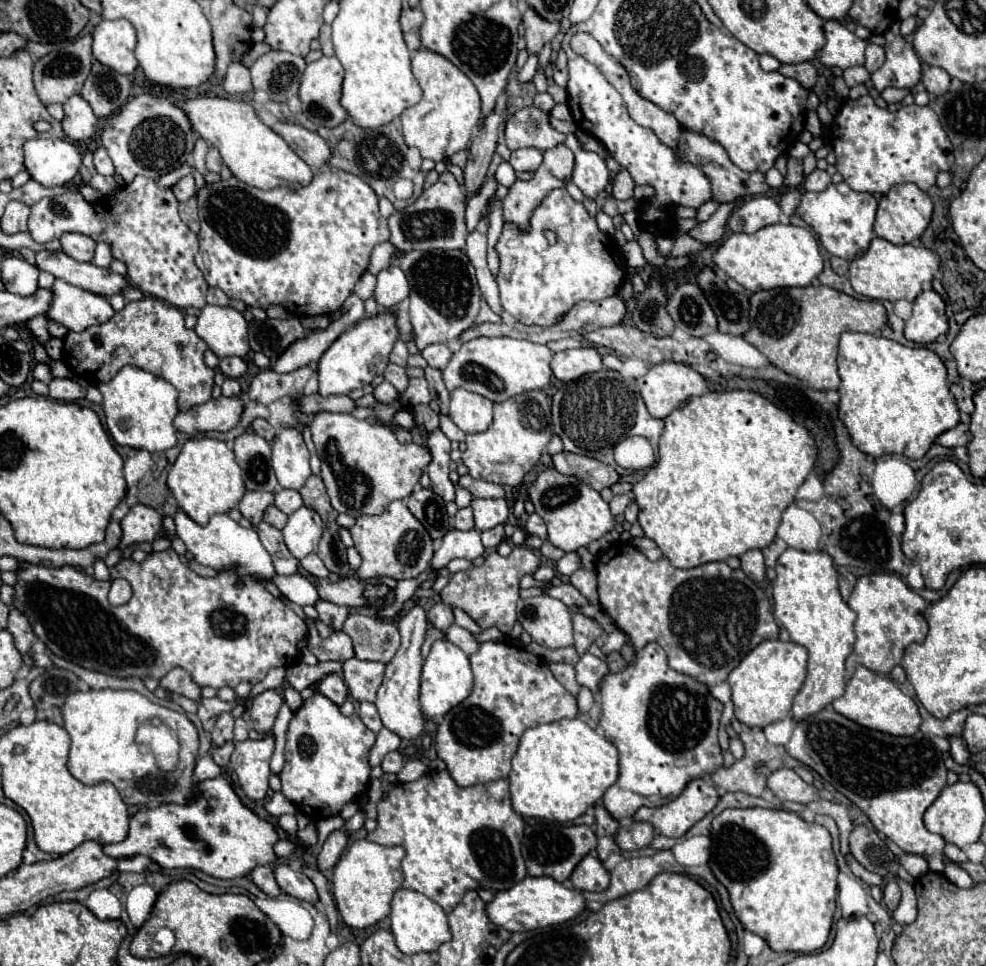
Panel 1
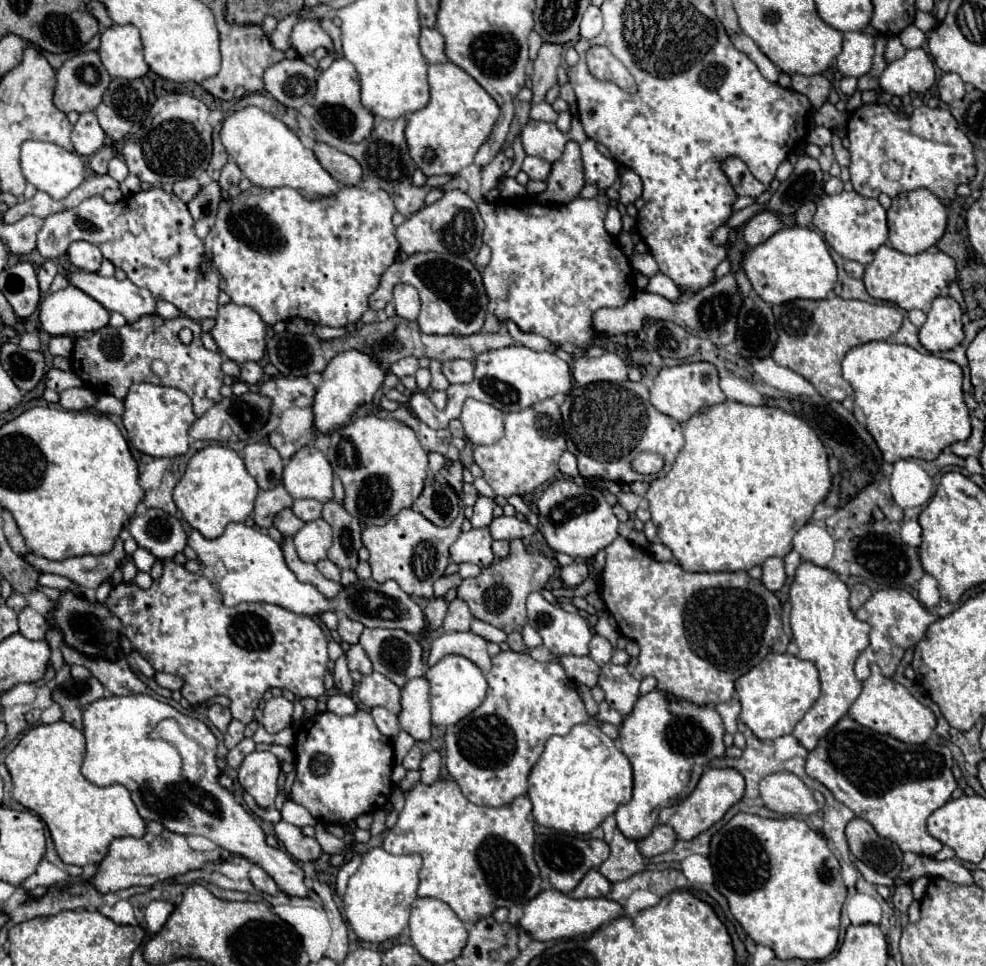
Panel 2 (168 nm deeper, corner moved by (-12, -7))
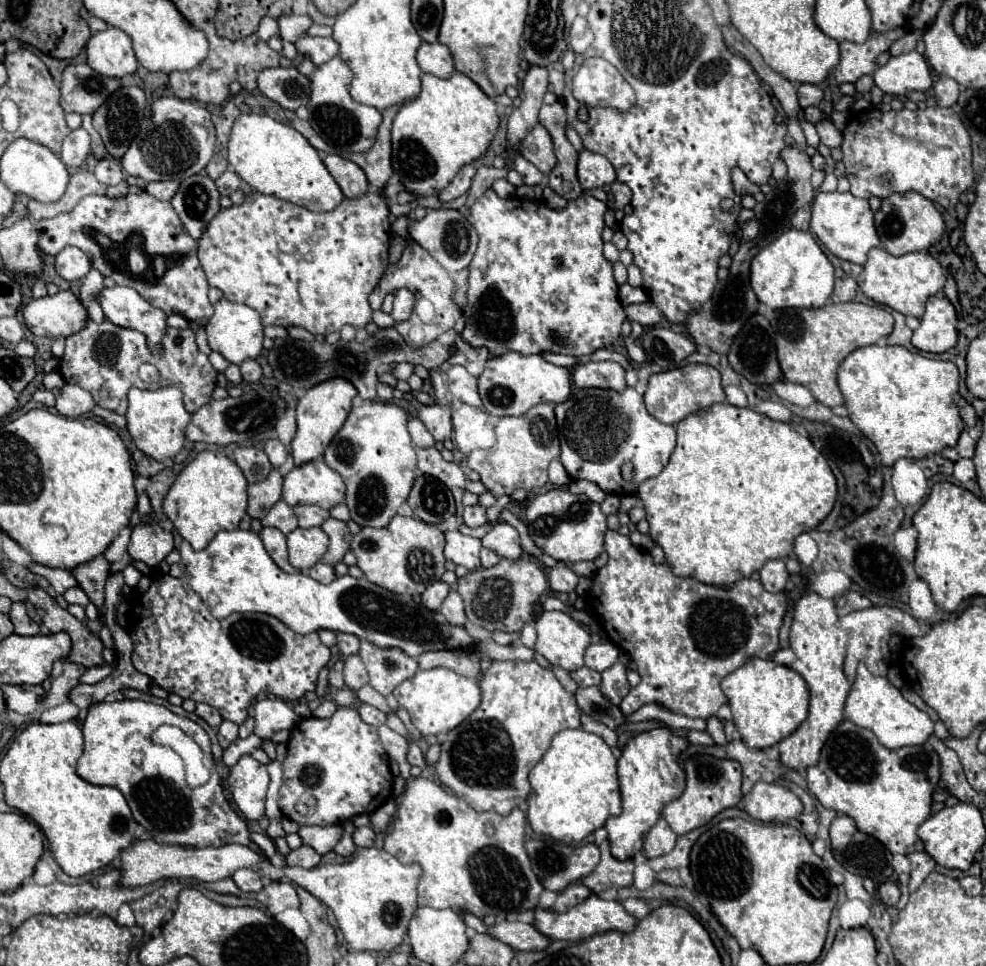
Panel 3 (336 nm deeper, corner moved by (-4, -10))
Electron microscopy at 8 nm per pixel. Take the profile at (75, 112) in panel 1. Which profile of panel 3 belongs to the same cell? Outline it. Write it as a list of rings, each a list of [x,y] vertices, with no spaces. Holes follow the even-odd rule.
[[[81,127],[71,131],[65,139],[63,139],[63,149],[61,149],[61,161],[69,167],[69,169],[77,169],[81,167],[87,157],[91,153],[91,137],[89,133]]]

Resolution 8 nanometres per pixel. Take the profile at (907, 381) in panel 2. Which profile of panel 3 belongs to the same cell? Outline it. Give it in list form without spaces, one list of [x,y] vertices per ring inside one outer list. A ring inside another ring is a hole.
[[[867,345],[849,353],[839,365],[839,389],[845,395],[849,419],[877,447],[883,465],[893,465],[901,457],[923,459],[925,455],[953,447],[965,429],[955,403],[959,391],[957,365],[951,361],[927,359],[901,345]]]

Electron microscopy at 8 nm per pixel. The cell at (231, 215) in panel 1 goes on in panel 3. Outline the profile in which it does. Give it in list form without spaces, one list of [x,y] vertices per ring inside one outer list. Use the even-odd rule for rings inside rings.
[[[253,191],[241,205],[221,209],[207,225],[199,239],[199,261],[209,285],[219,287],[225,299],[255,309],[263,325],[299,325],[313,335],[329,335],[343,325],[359,329],[371,323],[373,309],[369,307],[369,295],[387,265],[389,229],[389,207],[381,195],[371,191],[359,199],[343,199],[343,203],[329,213],[313,213],[289,201]]]

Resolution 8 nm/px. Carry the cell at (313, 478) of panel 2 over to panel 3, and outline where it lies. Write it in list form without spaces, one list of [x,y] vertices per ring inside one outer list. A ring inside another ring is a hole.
[[[323,459],[295,467],[283,483],[283,501],[291,507],[317,505],[333,509],[345,503],[345,483]]]

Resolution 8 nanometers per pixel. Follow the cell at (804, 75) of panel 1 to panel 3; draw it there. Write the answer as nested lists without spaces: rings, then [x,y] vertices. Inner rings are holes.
[[[803,83],[797,91],[797,97],[799,97],[799,105],[805,109],[809,105],[819,105],[819,101],[823,99],[823,91],[817,85]]]

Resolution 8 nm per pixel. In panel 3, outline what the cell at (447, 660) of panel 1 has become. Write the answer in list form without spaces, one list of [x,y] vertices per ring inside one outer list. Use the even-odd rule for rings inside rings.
[[[435,667],[429,671],[417,671],[411,679],[405,679],[399,687],[395,687],[393,695],[397,697],[399,705],[409,711],[413,725],[425,737],[455,729],[459,723],[463,723],[463,719],[467,719],[477,709],[481,701],[481,689],[475,679],[467,679],[443,667]]]

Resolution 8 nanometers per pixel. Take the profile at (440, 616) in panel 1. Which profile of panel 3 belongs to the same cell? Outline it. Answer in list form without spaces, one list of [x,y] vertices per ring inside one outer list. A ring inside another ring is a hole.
[[[451,591],[447,595],[447,599],[443,601],[439,611],[447,617],[447,621],[451,625],[465,625],[467,617],[465,617],[465,611],[463,611],[463,599],[461,599],[461,595],[457,591]]]

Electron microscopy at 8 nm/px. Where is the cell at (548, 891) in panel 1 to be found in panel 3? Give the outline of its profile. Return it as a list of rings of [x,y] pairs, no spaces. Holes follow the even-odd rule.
[[[589,895],[583,903],[571,907],[565,913],[553,913],[547,909],[535,909],[535,921],[537,921],[537,929],[547,935],[549,939],[567,939],[567,941],[581,941],[587,937],[593,937],[597,933],[605,933],[605,931],[623,931],[623,933],[631,933],[635,929],[637,919],[625,911],[623,903],[619,901],[605,901],[597,895]]]

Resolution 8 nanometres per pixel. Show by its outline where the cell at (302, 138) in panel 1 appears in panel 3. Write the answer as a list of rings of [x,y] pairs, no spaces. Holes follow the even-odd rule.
[[[327,155],[323,161],[325,161],[329,173],[339,183],[345,197],[357,199],[369,191],[369,183],[367,183],[367,177],[363,175],[363,169],[359,165],[355,165],[353,161],[343,159],[339,155]]]

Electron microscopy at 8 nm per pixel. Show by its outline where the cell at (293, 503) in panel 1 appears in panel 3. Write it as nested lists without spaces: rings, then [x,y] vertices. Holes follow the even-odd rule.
[[[297,505],[293,511],[299,519],[299,527],[321,527],[323,521],[329,517],[329,511],[317,505]]]

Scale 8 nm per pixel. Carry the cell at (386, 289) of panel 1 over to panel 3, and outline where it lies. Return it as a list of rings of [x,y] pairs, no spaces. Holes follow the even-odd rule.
[[[399,289],[395,293],[391,317],[395,321],[407,321],[411,317],[411,313],[413,313],[413,305],[415,305],[415,295],[409,289]]]

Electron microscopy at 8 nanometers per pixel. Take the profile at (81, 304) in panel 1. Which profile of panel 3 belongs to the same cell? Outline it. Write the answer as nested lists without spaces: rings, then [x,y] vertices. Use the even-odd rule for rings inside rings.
[[[59,291],[53,297],[31,299],[21,307],[23,323],[39,337],[69,337],[85,327],[87,311],[71,291]]]

